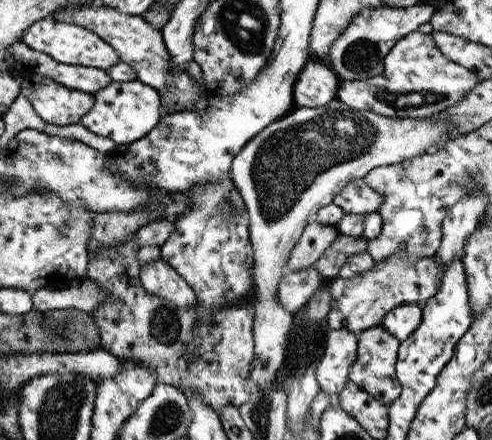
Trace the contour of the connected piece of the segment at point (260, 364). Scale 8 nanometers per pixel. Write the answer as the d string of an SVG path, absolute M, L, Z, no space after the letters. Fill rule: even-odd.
M347 104L341 105L341 109L337 109L337 107L333 109L331 105L327 105L327 107L321 106L318 108L293 108L288 113L285 113L281 118L271 123L271 125L268 125L264 130L261 130L253 139L250 139L243 146L243 149L238 153L238 155L234 156L230 170L231 180L233 180L235 188L239 189L239 194L243 196L243 202L245 202L245 208L247 208L247 215L249 215L249 238L251 242L249 246L250 252L252 252L252 256L254 257L254 266L251 271L252 283L255 285L255 313L253 316L254 320L252 327L254 358L250 367L250 379L259 389L262 389L262 391L268 390L269 384L275 381L275 377L277 377L277 369L279 369L281 365L283 365L283 361L285 361L286 341L288 337L287 332L289 331L289 327L291 327L291 323L293 323L294 314L289 311L285 311L285 309L283 309L283 305L279 305L279 301L277 301L275 294L277 294L280 279L287 271L286 268L291 250L296 244L298 244L304 228L307 227L310 222L315 220L317 211L320 211L323 207L333 203L335 195L337 195L343 187L346 187L350 183L350 180L364 179L367 176L367 173L369 173L369 171L373 171L375 167L399 164L402 163L402 161L411 160L415 157L430 153L430 150L435 149L436 146L434 145L437 145L441 139L444 139L446 135L450 133L450 127L452 127L452 123L445 118L435 121L431 118L387 117L379 115L374 111L363 111L353 108L349 109ZM338 128L346 131L346 133L343 134L343 137L341 137L340 133L336 133Z

